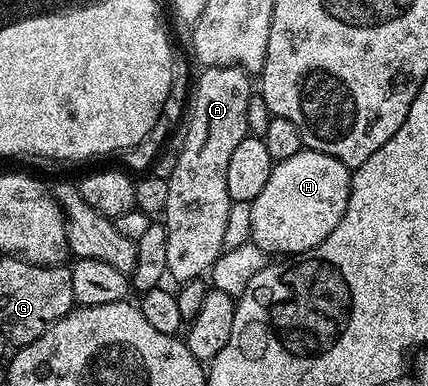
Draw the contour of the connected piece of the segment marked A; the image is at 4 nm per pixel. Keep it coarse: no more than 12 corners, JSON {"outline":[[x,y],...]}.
{"outline":[[205,68],[163,223],[167,273],[221,253],[227,166],[250,135],[250,73]]}

